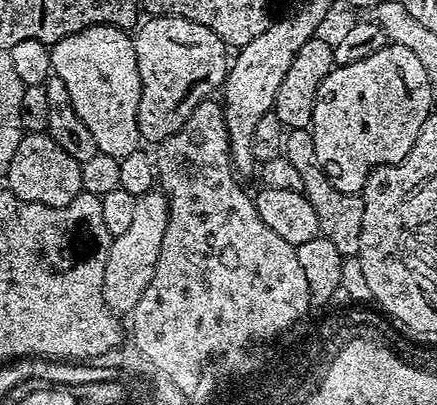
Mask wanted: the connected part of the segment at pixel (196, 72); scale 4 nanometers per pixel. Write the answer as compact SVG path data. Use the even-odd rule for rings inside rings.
M152 16L143 19L132 39L140 74L138 135L143 141L151 140L151 145L157 146L188 122L201 100L213 97L225 84L228 49L208 26L188 22L188 18Z

